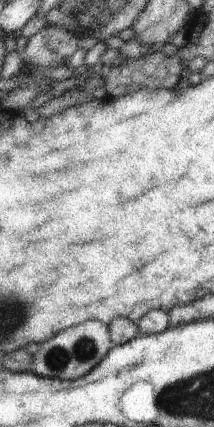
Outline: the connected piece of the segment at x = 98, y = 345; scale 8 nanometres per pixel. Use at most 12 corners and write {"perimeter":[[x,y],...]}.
{"perimeter":[[84,322],[40,343],[31,372],[76,380],[112,348],[108,325]]}

